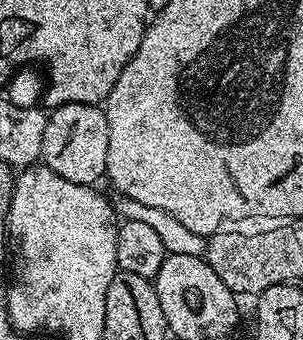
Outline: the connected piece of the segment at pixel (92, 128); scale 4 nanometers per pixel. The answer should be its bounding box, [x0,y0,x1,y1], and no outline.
[41,103,109,186]

